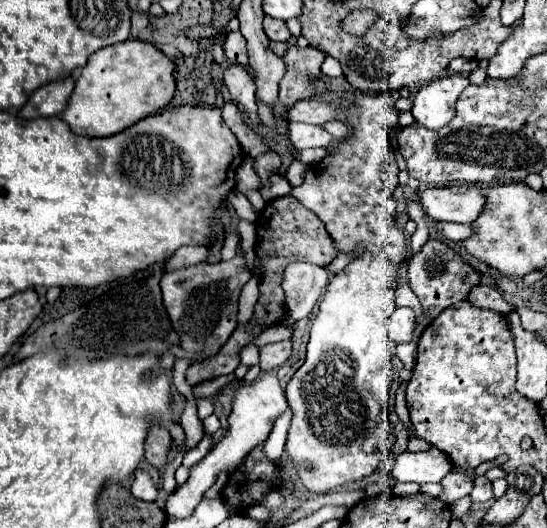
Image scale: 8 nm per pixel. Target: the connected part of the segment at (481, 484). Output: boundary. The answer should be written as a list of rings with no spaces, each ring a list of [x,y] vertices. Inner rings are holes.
[[[479,476],[475,478],[475,486],[471,490],[471,500],[473,502],[489,502],[493,498],[493,488],[491,488],[491,482],[485,478],[485,476]]]

